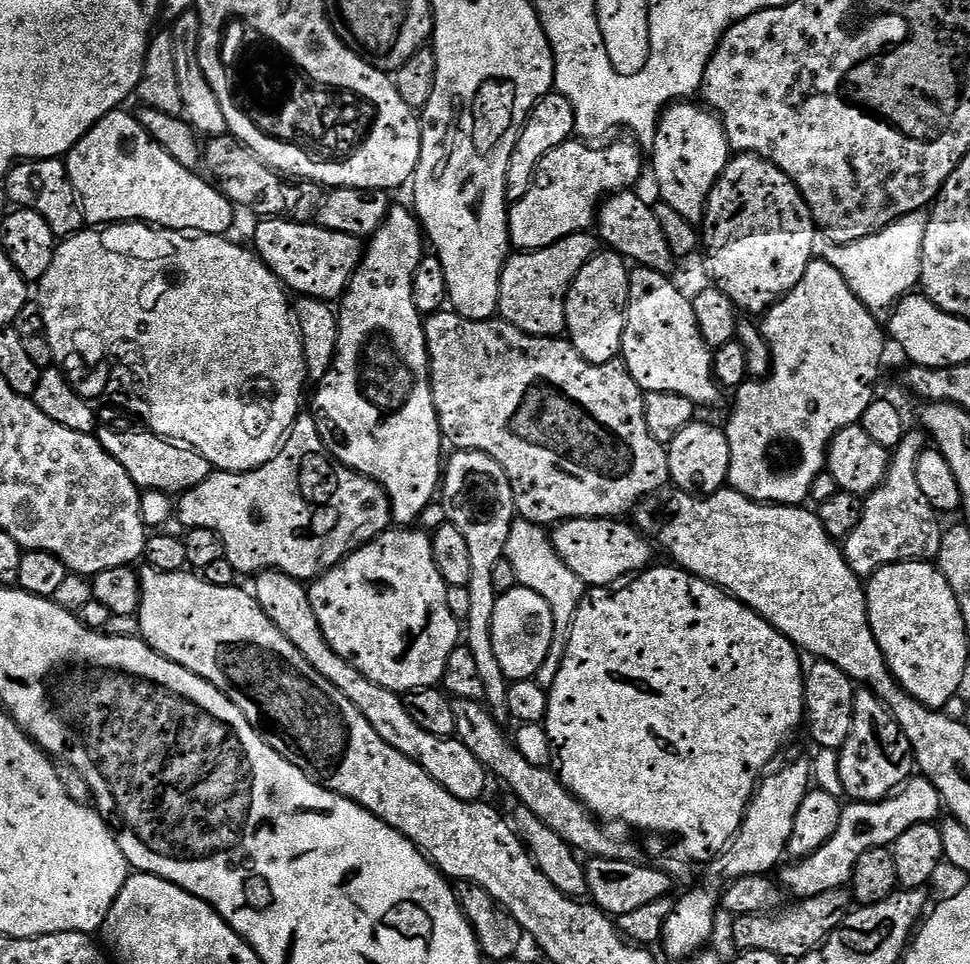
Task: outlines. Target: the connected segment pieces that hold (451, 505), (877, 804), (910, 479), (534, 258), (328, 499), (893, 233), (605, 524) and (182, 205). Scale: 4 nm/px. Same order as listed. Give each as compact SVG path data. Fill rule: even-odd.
M456 450L451 454L453 456L449 460L447 457L446 467L442 472L442 496L444 492L444 508L448 511L447 523L453 524L462 533L462 538L466 538L466 546L470 546L472 577L468 583L470 618L466 621L466 646L470 654L474 654L478 674L482 674L483 703L496 723L504 726L510 720L510 682L506 674L502 674L502 666L498 666L492 641L494 606L498 595L494 590L494 566L498 566L498 562L504 559L506 538L510 538L510 526L517 519L516 503L510 482L494 457L463 450Z
M913 775L903 788L884 800L875 800L873 804L845 803L840 810L838 830L834 830L830 842L814 850L814 854L788 862L792 864L785 863L779 869L778 883L789 897L796 896L797 901L814 898L827 891L847 889L852 882L854 866L858 866L858 858L862 858L866 850L889 847L902 838L910 826L931 824L939 821L941 816L940 792L924 775Z
M909 431L902 442L891 453L888 477L864 500L862 522L858 530L843 541L842 551L853 572L861 578L873 576L882 566L901 564L911 560L932 562L940 555L940 534L938 513L930 505L926 494L918 486L916 463L926 447L923 431Z
M575 232L573 236L562 238L545 248L539 248L533 252L517 251L509 255L500 275L499 319L504 320L507 324L518 326L518 330L531 336L559 337L566 329L566 298L570 286L574 278L578 278L582 266L586 266L586 262L590 262L590 258L596 255L597 251L598 240L595 235L588 232Z
M301 414L288 433L278 455L266 466L252 472L213 471L198 486L183 493L178 500L178 519L185 529L214 530L224 543L224 555L237 573L259 574L269 570L284 572L301 582L319 580L350 552L389 531L393 523L392 502L386 490L376 480L352 471L335 460L316 428L316 417Z
M927 211L911 212L909 216L878 230L878 234L870 234L870 238L849 244L825 243L824 249L819 249L818 256L819 259L830 262L830 266L834 266L834 270L838 270L842 278L846 278L846 286L854 290L856 297L870 309L873 316L880 318L883 317L883 312L884 315L891 313L893 307L919 285L922 238L926 238L927 225Z
M609 518L565 520L563 524L555 525L551 533L552 545L556 547L556 553L562 558L562 562L566 562L566 566L570 566L570 570L578 574L578 578L582 578L585 586L608 588L633 574L645 571L653 563L653 541L631 523L628 523L629 525L620 523L624 522Z
M124 111L103 116L68 151L68 177L80 198L85 221L92 226L143 222L185 234L228 234L237 212L232 201L224 197L215 183L174 162L174 158L146 134L139 119Z

